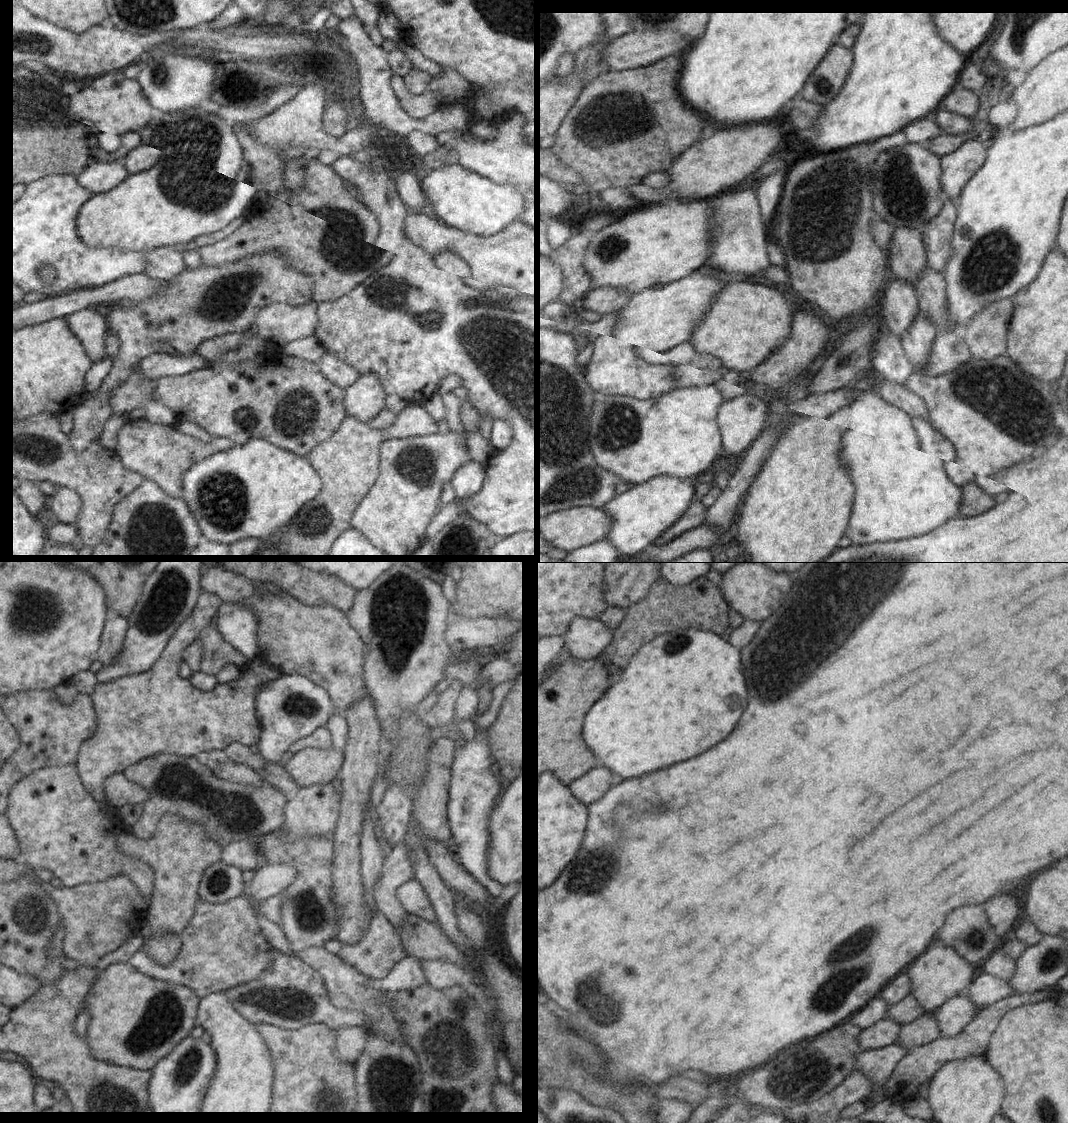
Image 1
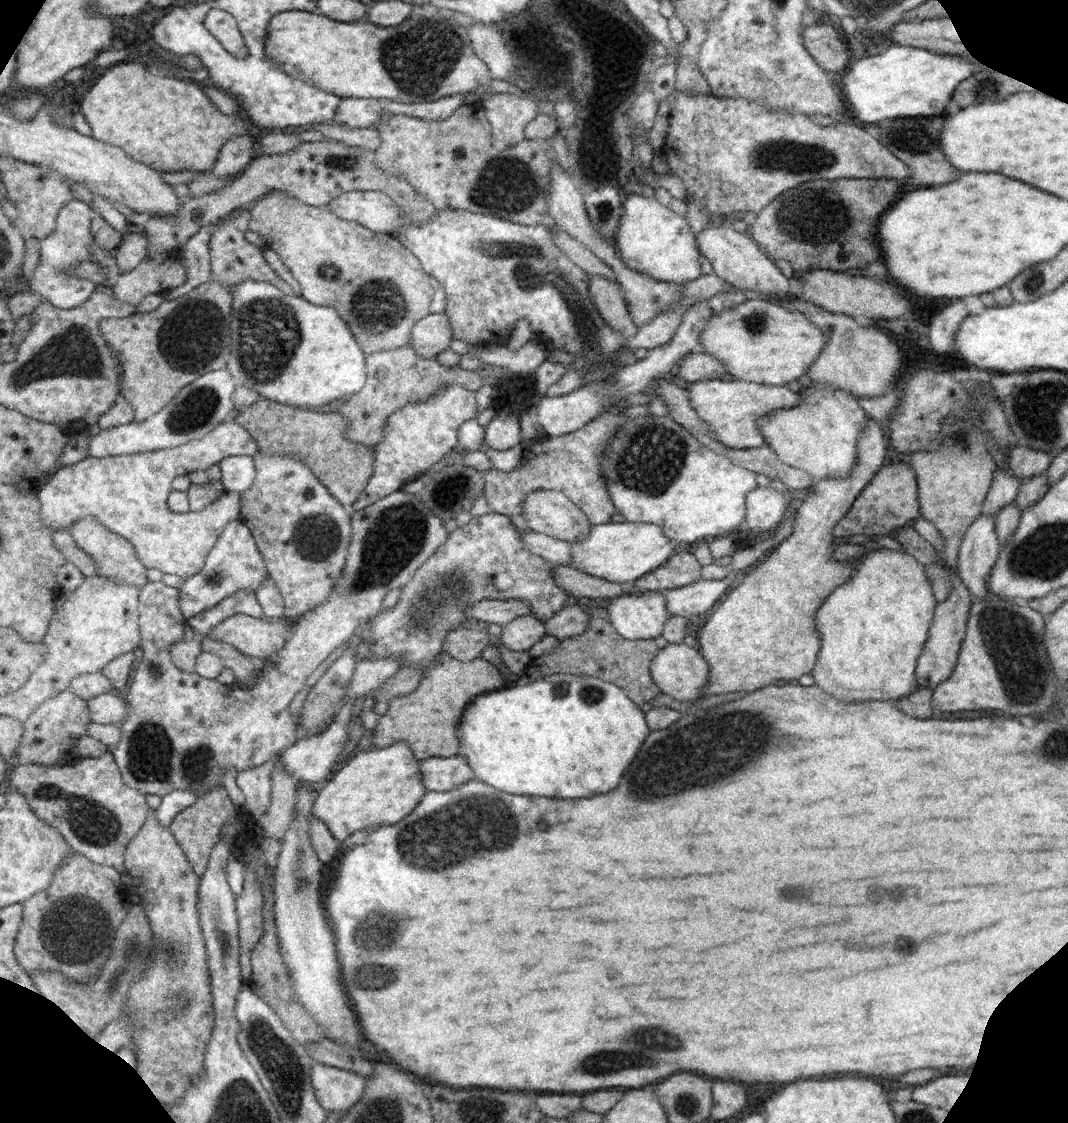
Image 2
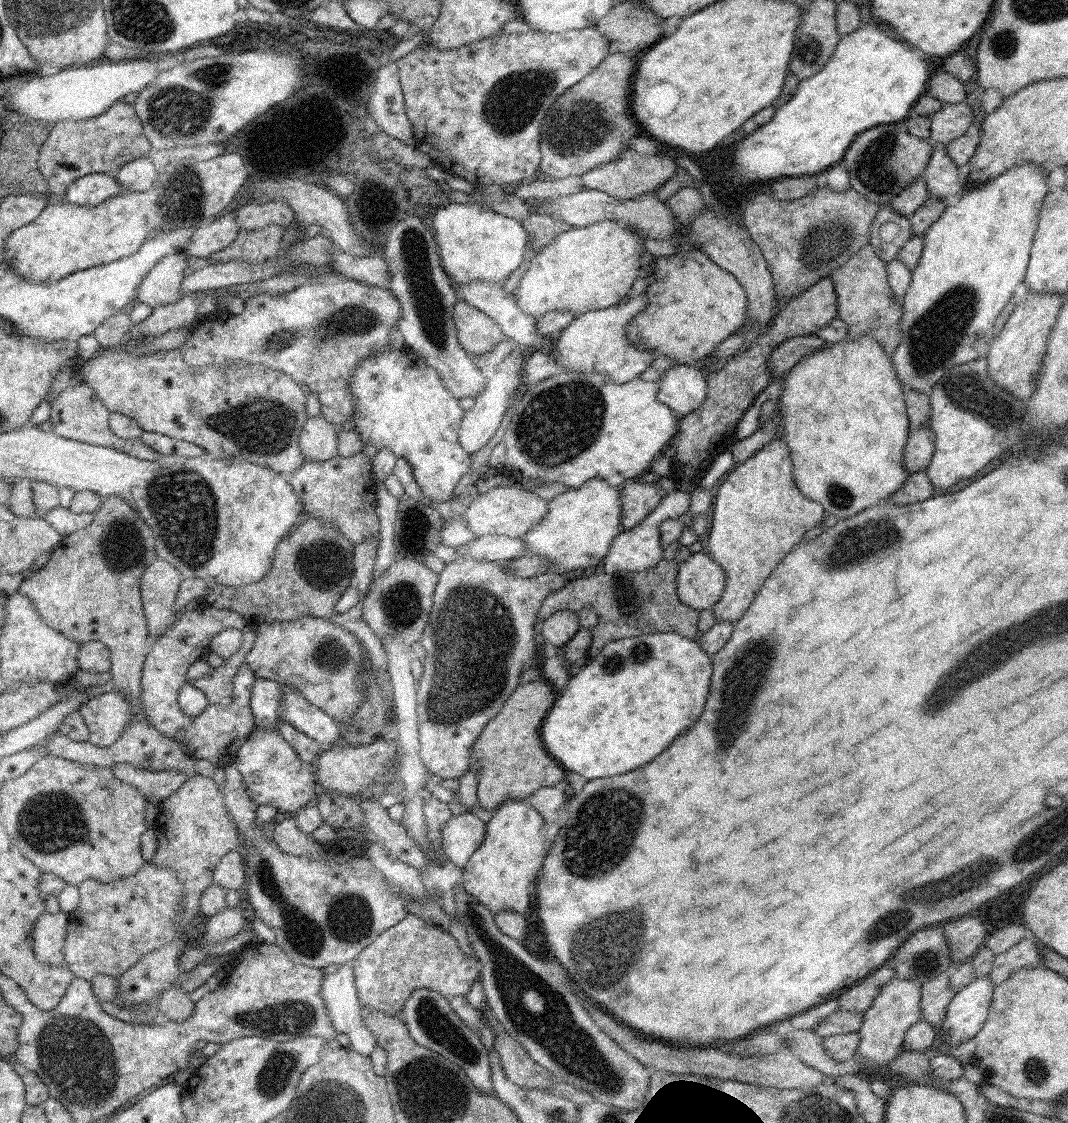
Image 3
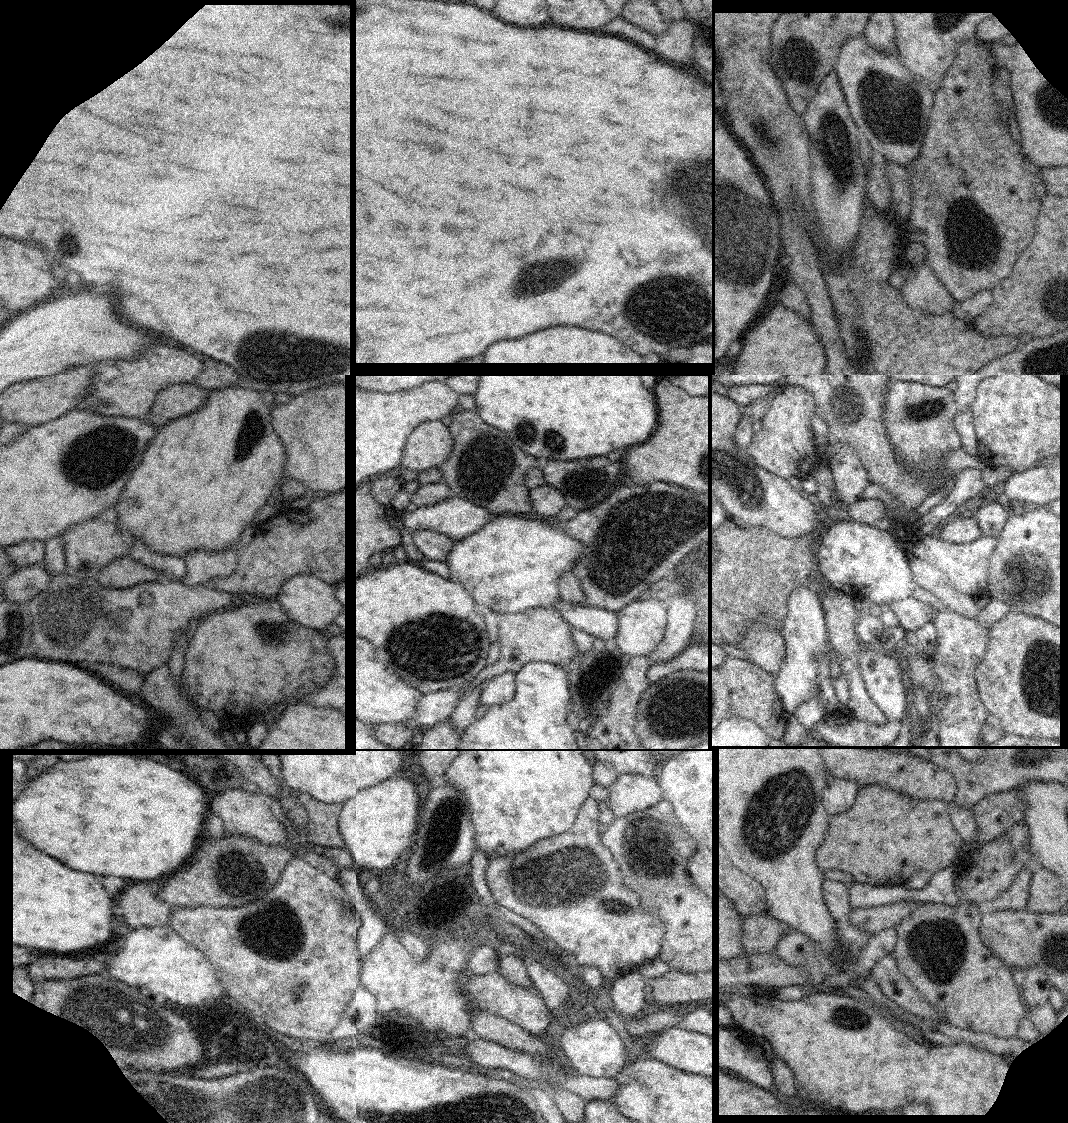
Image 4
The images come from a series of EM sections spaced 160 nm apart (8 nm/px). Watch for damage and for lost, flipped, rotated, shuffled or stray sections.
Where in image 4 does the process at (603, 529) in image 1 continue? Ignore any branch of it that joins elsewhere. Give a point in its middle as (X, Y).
(542, 632)

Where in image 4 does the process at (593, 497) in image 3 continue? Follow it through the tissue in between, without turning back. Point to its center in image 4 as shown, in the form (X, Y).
(510, 563)

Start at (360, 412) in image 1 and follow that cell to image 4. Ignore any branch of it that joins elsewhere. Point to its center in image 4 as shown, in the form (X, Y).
(629, 792)

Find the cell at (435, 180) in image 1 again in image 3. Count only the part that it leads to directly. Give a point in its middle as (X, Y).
(475, 244)

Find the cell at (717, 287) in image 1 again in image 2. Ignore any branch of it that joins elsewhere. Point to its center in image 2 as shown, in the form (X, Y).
(733, 410)

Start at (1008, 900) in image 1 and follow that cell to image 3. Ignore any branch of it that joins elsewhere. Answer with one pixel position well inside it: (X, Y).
(966, 937)

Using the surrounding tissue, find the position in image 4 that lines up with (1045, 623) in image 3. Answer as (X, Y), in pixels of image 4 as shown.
(189, 178)

